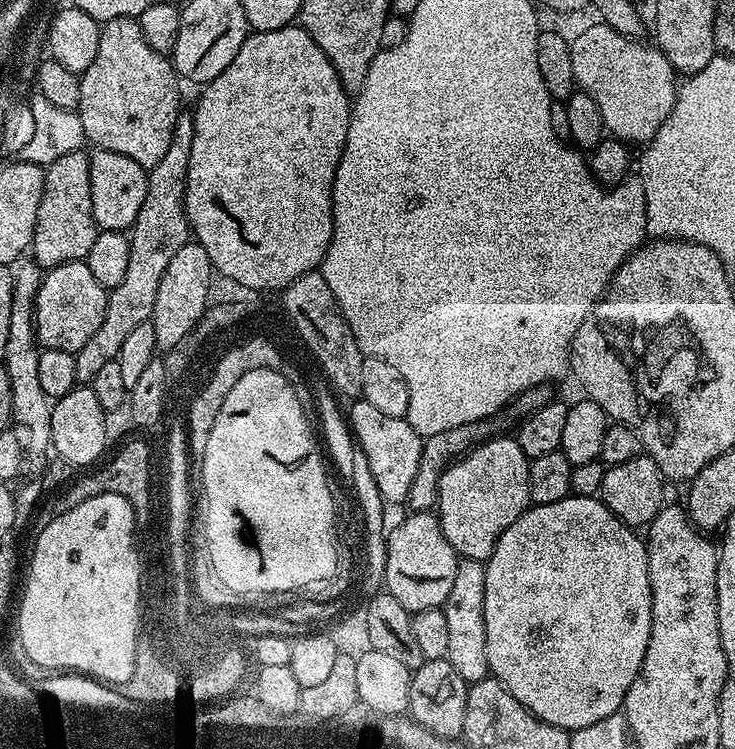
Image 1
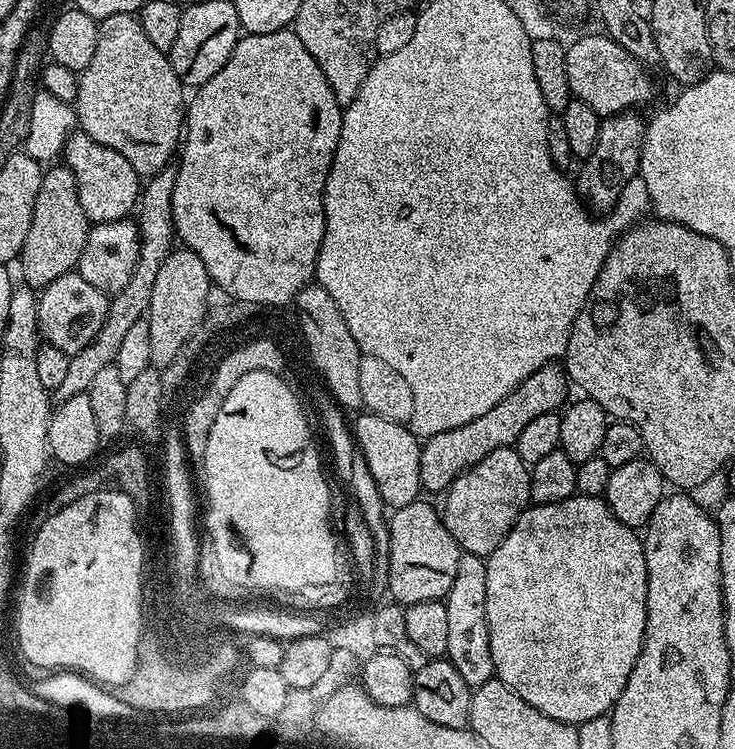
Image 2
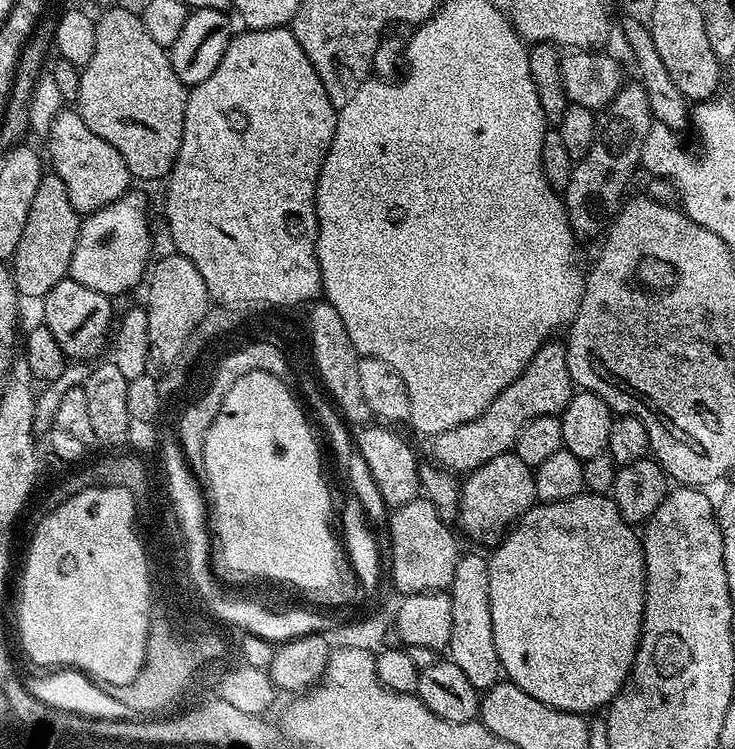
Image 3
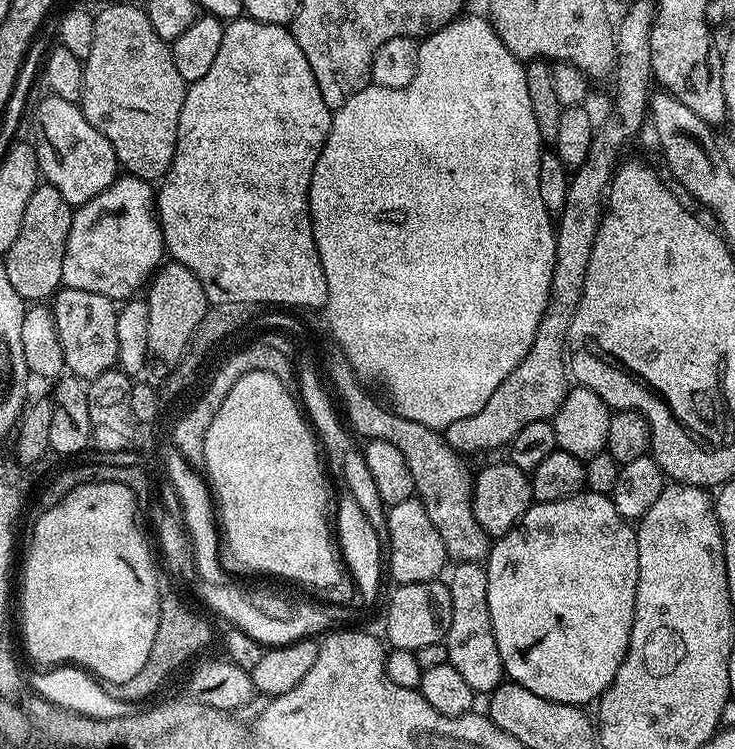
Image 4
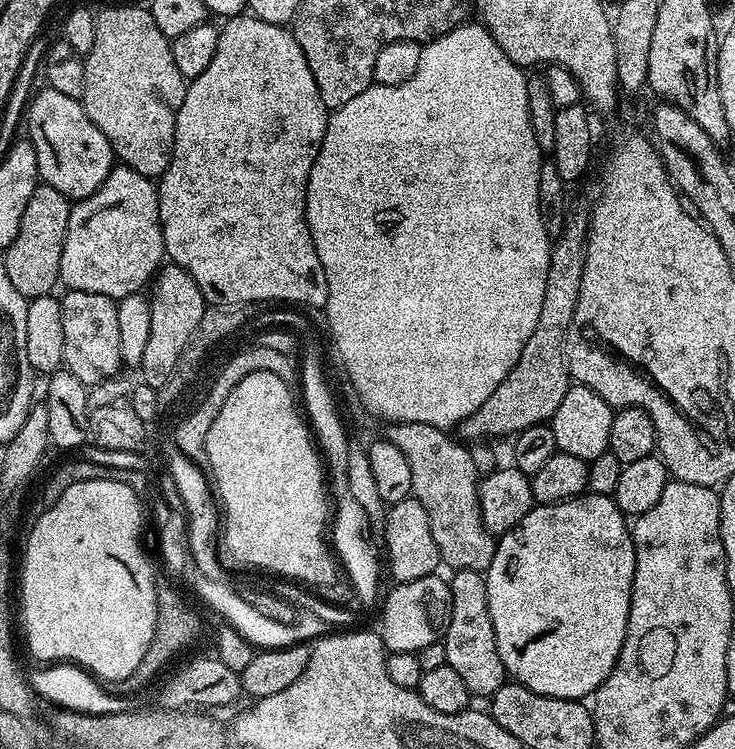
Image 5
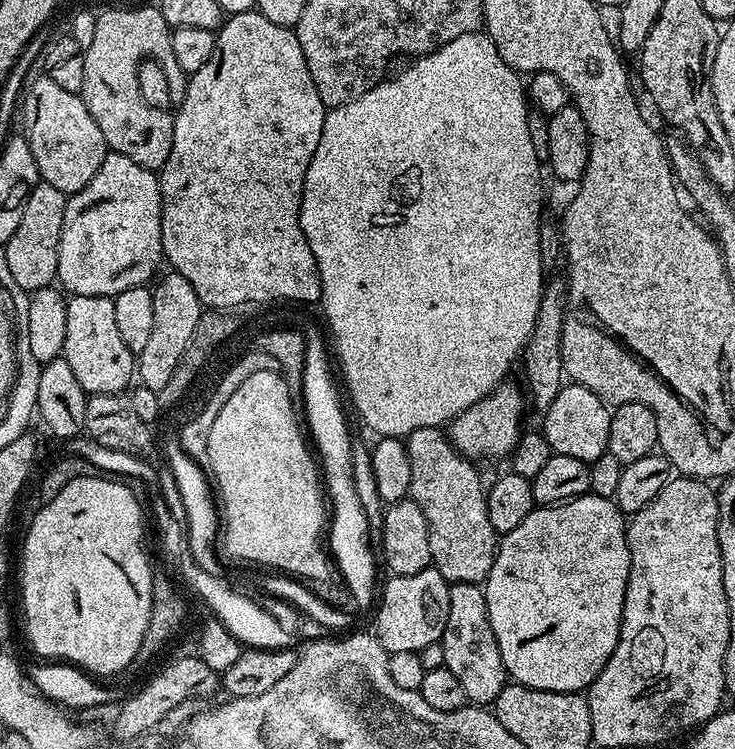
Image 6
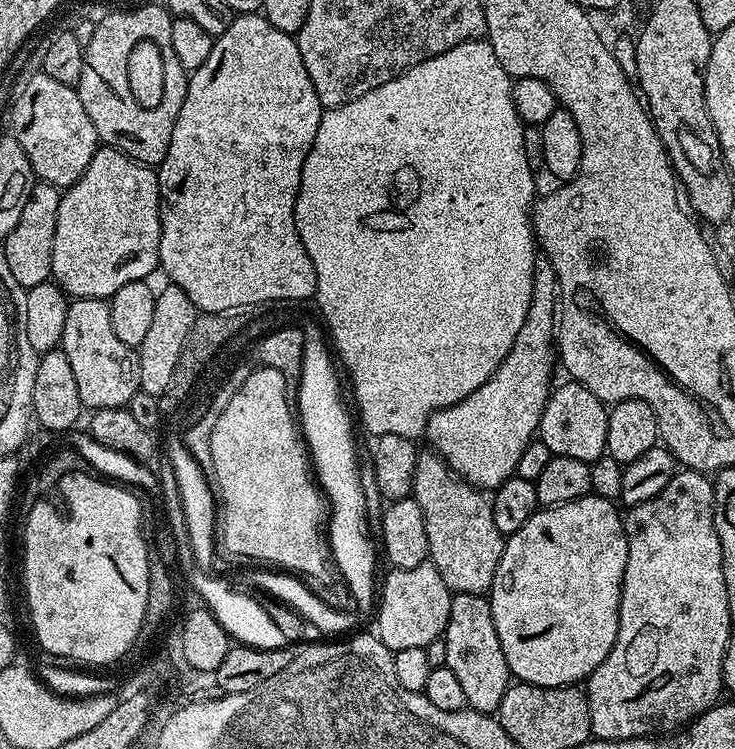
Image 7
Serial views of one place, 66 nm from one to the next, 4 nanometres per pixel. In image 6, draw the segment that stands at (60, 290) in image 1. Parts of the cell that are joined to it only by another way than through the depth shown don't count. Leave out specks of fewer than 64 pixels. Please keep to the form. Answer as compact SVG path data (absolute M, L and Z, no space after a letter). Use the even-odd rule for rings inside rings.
M69 295L67 301L66 342L62 359L70 362L70 370L74 370L78 386L82 386L89 396L127 393L133 383L131 380L137 375L138 360L130 346L122 342L122 334L118 334L113 297Z

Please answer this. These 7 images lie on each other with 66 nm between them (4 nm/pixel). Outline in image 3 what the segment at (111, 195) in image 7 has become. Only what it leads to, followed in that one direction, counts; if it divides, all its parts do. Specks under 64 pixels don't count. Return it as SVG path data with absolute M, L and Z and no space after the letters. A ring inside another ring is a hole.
M129 190L110 206L87 213L81 219L74 258L68 276L82 282L90 290L109 298L117 298L131 288L141 287L150 268L148 255L152 252L152 232L148 229L148 200L140 192Z

